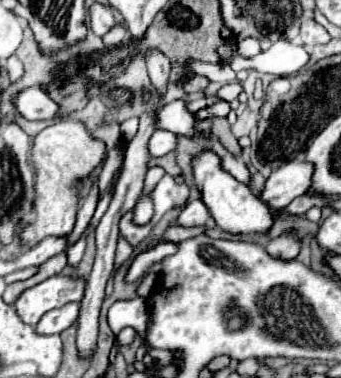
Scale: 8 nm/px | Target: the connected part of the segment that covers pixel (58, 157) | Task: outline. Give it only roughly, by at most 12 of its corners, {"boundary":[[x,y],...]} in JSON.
{"boundary":[[78,120],[34,138],[36,212],[24,244],[70,234],[78,182],[106,146]]}

